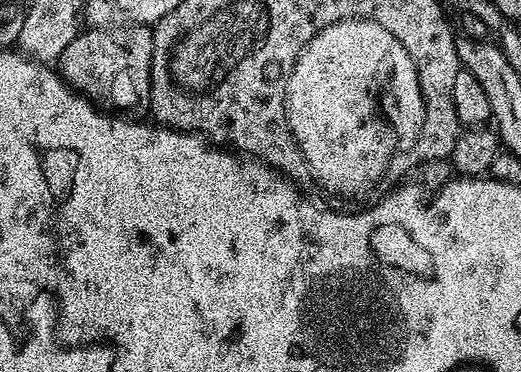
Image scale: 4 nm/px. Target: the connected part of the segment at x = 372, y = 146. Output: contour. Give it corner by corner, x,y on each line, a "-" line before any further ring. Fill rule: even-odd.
344,18
317,31
317,35
301,49
285,89
289,130
299,144
302,158
307,160
312,181
330,190
334,196
340,196
345,190
357,190
357,186
365,186
365,182
373,182
373,178
381,174
381,166
385,166
385,158
389,158
389,146
395,144
395,140
410,138
421,124
424,102
417,69
407,48
403,48
387,28
369,18
-
381,82
385,82
387,97
391,100
389,114
384,120
376,118
371,112
371,103
365,102
365,98
373,98
373,90
377,90

